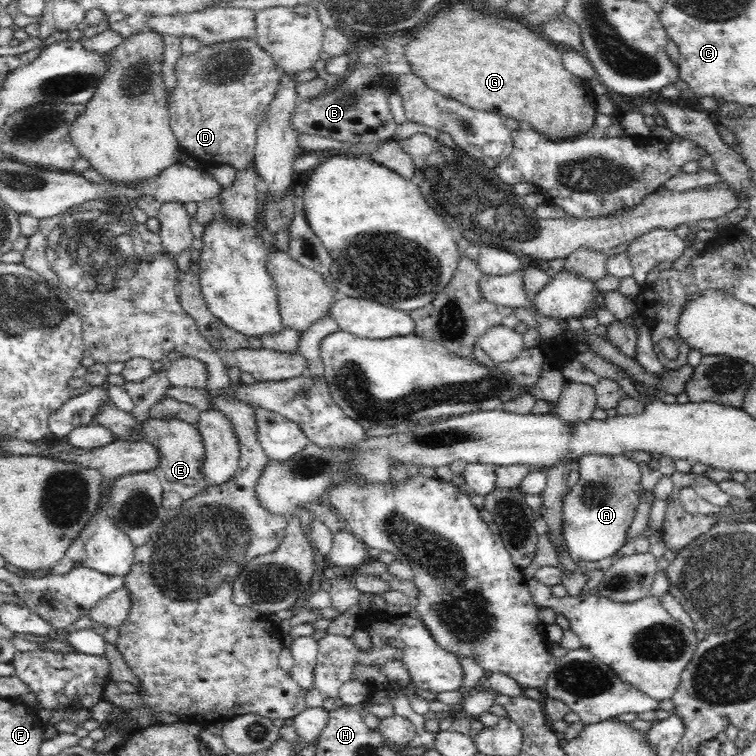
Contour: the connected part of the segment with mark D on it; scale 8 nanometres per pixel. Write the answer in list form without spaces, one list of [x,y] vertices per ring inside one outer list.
[[[238,39],[208,47],[200,46],[194,54],[180,56],[177,62],[175,78],[178,85],[167,100],[171,129],[181,150],[199,162],[213,158],[214,162],[220,161],[237,171],[248,169],[255,157],[257,130],[264,112],[281,88],[281,74],[273,59],[255,39]]]

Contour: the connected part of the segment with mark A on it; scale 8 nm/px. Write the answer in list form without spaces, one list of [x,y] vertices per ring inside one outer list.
[[[588,453],[575,467],[580,472],[580,480],[570,488],[561,506],[565,547],[575,562],[612,557],[626,543],[626,534],[641,503],[640,464],[625,456]]]

